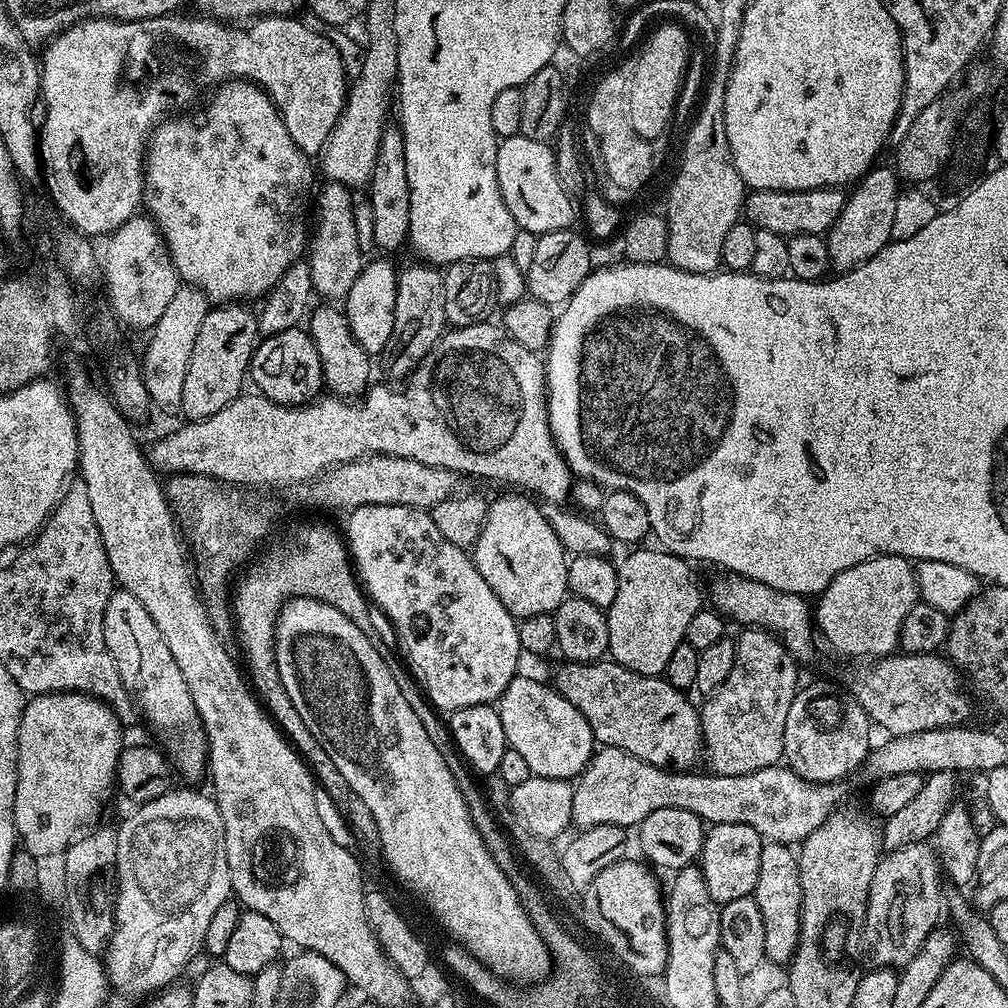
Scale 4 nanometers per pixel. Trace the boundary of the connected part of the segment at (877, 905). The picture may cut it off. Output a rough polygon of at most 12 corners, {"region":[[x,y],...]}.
{"region":[[931,843],[885,851],[868,887],[872,964],[903,966],[937,931]]}

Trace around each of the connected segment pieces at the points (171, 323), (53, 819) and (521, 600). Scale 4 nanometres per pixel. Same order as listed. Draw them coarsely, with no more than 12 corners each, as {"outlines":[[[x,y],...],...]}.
{"outlines":[[[182,286],[150,330],[144,385],[179,409],[205,292]],[[82,692],[24,705],[14,822],[63,853],[100,812],[126,740]],[[527,495],[488,504],[470,555],[511,616],[555,613],[569,557]]]}

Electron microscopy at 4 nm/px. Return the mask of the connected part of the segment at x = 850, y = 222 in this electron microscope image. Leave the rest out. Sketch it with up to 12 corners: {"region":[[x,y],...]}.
{"region":[[873,167],[827,233],[830,264],[851,270],[892,240],[902,181]]}

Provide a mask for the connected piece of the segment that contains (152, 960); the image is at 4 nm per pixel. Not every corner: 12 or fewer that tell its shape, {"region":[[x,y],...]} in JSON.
{"region":[[169,790],[116,834],[102,965],[171,985],[233,895],[211,795]]}

